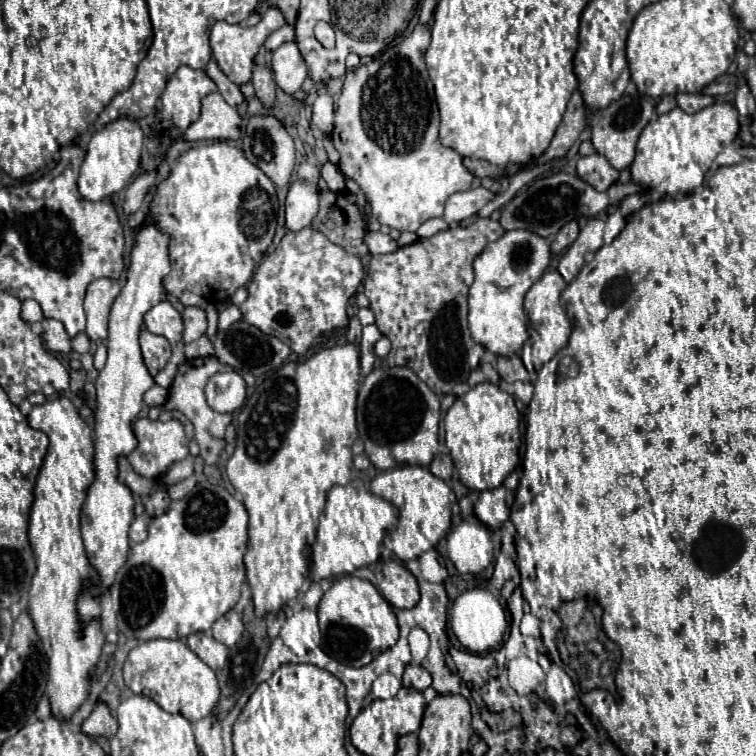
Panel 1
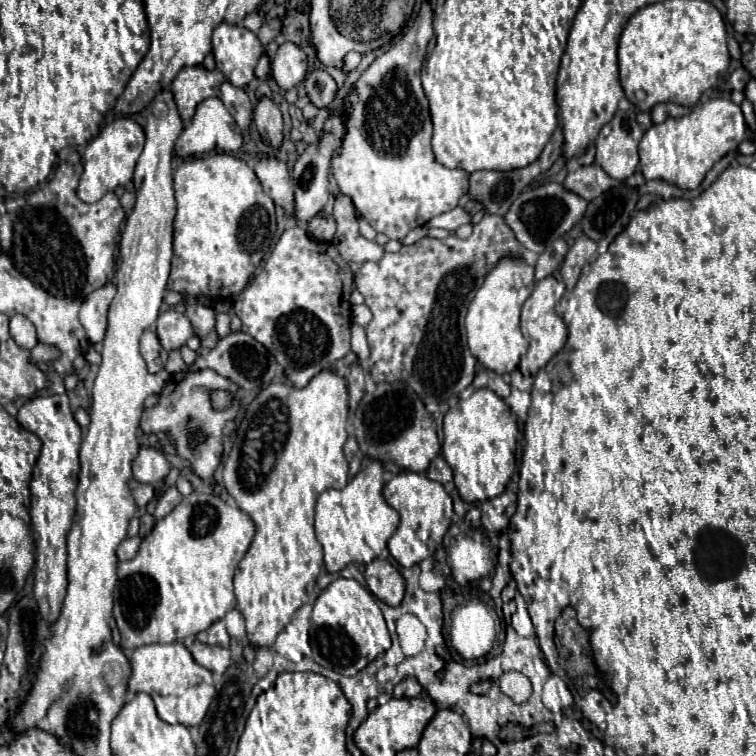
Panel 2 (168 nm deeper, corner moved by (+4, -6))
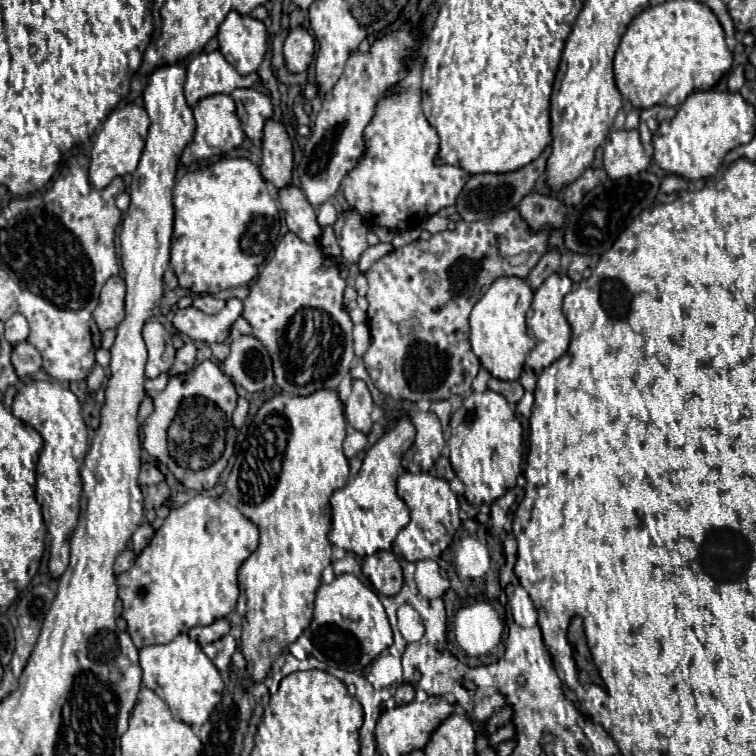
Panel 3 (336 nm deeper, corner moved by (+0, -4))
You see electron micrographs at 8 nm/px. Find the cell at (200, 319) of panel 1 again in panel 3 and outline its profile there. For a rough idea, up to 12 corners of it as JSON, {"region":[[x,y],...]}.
{"region":[[212,294],[194,298],[194,306],[206,314],[216,314],[224,308],[224,300]]}

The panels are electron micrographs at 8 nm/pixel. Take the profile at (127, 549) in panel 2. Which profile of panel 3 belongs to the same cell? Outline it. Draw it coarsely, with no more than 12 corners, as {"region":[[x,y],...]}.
{"region":[[122,552],[116,558],[114,574],[126,572],[136,560],[134,552]]}

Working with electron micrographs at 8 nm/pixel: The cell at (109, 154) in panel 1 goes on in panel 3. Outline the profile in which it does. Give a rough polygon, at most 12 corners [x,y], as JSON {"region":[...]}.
{"region":[[112,110],[96,136],[90,182],[108,186],[138,166],[150,118]]}

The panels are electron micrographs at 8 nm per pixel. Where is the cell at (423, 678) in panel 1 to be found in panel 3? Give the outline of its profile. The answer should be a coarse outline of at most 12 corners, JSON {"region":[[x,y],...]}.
{"region":[[402,684],[394,700],[398,706],[414,700],[414,686]]}

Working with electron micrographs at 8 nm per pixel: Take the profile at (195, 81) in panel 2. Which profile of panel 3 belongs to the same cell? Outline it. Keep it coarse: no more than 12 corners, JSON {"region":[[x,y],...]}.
{"region":[[218,50],[186,64],[186,102],[252,88]]}

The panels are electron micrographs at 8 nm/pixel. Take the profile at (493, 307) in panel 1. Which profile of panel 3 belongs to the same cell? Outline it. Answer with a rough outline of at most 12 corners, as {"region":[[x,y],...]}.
{"region":[[498,278],[470,316],[470,344],[498,380],[518,380],[536,346],[532,288]]}

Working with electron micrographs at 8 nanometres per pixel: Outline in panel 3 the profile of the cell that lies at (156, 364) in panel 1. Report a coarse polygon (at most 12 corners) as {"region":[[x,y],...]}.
{"region":[[148,320],[146,378],[168,372],[174,352],[170,332]]}

